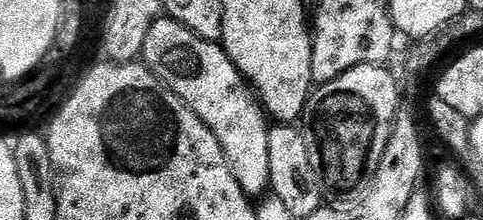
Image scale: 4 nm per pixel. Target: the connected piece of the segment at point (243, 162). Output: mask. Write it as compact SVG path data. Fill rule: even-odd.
M161 17L150 33L146 33L142 62L218 137L228 168L246 194L263 196L270 187L270 120L223 46L198 37L170 18Z

